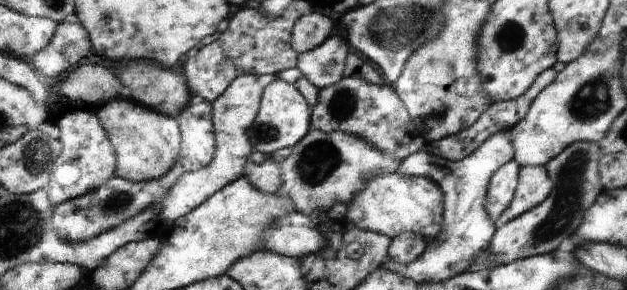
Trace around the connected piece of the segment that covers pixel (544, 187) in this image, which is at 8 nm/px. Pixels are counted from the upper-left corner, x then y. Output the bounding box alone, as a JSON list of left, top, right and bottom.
[497,166,554,226]

